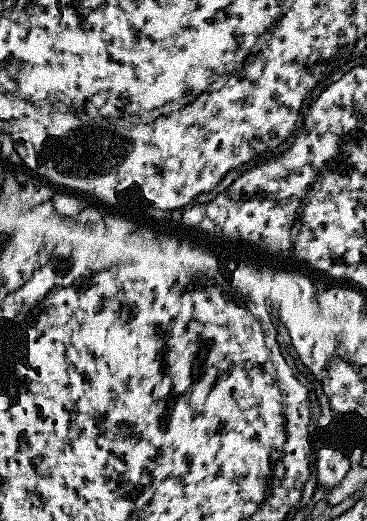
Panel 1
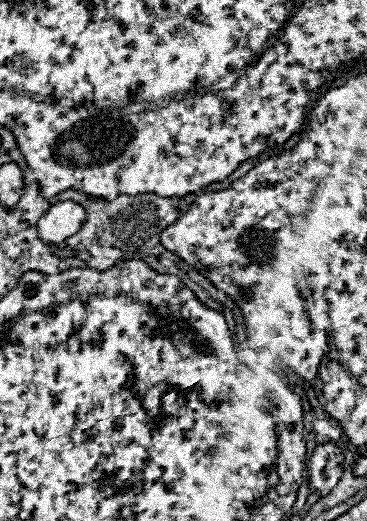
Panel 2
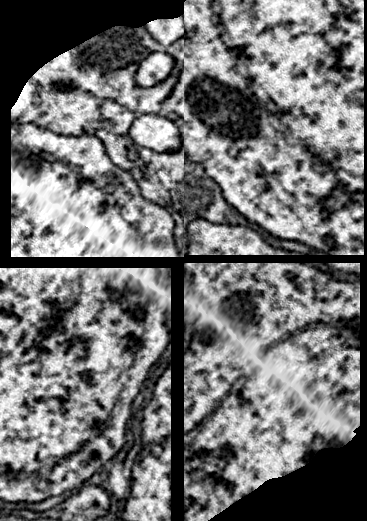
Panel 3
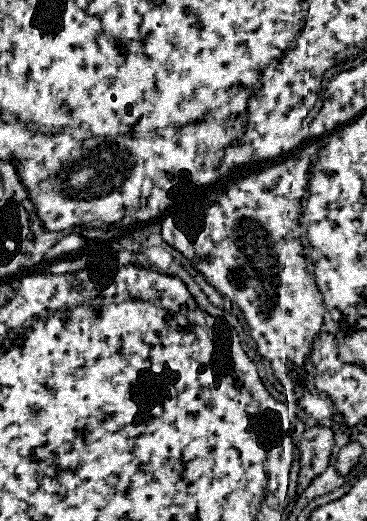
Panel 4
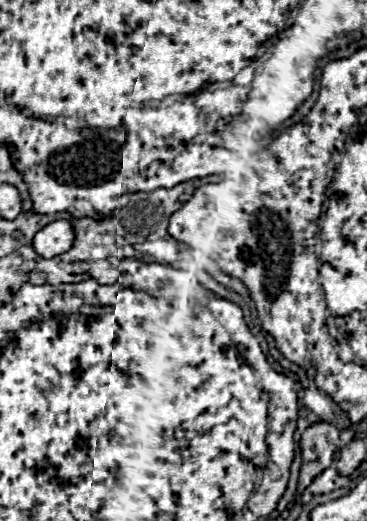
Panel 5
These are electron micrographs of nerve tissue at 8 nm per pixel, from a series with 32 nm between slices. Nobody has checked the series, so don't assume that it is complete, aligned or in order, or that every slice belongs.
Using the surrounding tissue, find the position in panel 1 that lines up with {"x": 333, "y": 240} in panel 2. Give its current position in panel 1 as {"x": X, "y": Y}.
{"x": 327, "y": 260}

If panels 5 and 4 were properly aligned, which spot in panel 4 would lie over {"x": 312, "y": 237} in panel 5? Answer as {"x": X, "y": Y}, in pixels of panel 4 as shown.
{"x": 298, "y": 221}

